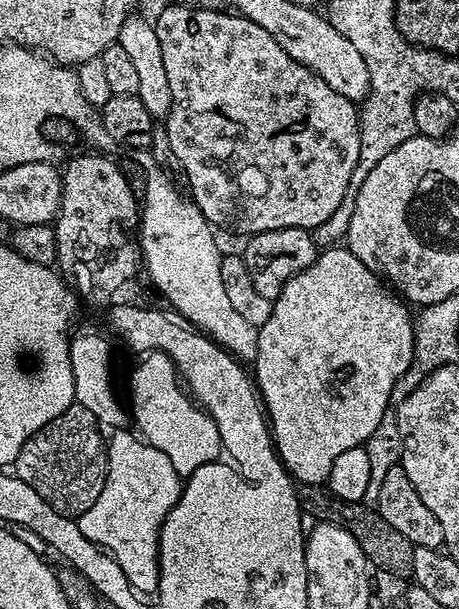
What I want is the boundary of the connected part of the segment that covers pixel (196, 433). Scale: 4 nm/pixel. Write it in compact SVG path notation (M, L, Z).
M164 352L145 353L139 360L130 376L130 412L141 437L166 454L182 478L191 476L199 466L215 463L223 451L217 424L185 390L176 365Z

